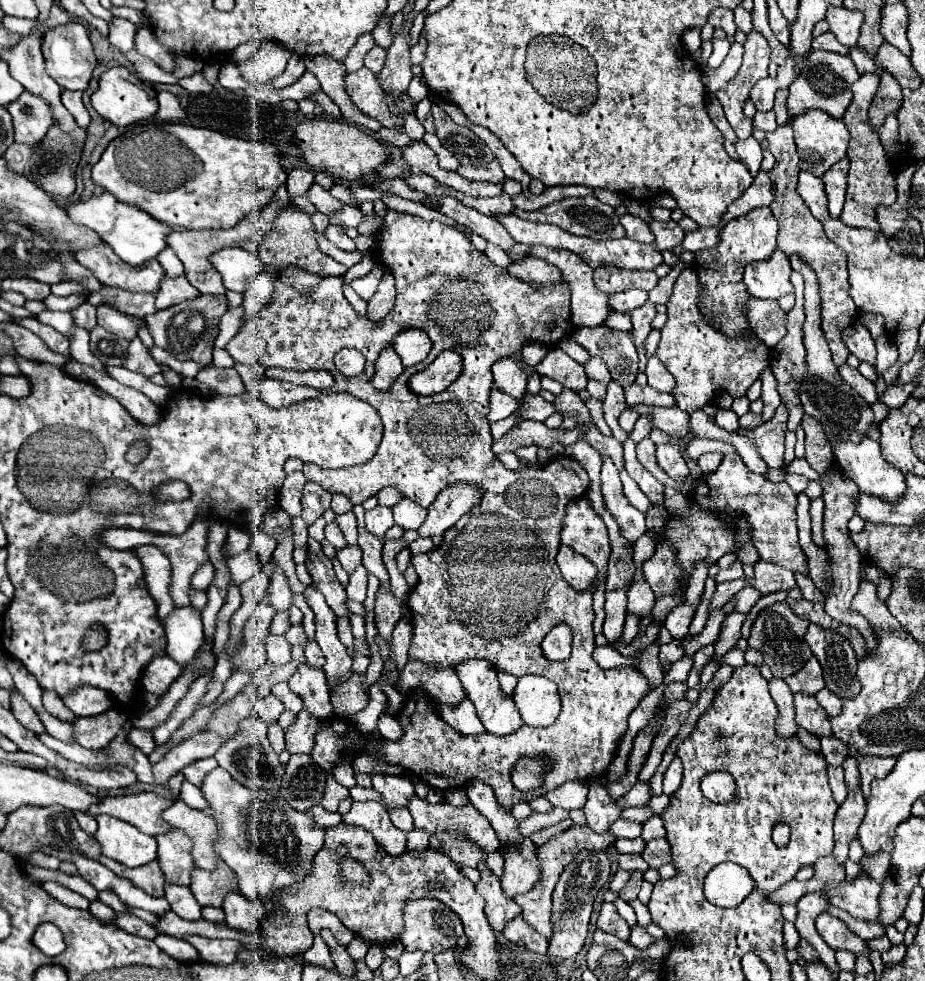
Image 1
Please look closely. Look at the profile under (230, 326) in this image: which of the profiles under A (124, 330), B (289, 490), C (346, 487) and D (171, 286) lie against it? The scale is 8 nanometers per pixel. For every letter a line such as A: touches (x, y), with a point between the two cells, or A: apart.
A: apart
B: apart
C: touches (234, 335)
D: apart

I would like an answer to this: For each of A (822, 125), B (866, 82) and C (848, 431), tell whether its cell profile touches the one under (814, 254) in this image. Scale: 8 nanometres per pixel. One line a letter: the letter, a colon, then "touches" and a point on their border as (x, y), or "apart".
A: touches (795, 147)
B: apart
C: touches (819, 305)

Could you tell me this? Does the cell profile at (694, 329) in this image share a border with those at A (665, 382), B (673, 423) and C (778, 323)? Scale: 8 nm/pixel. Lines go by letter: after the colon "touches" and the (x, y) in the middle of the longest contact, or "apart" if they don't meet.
A: touches (668, 371)
B: touches (682, 409)
C: touches (761, 340)

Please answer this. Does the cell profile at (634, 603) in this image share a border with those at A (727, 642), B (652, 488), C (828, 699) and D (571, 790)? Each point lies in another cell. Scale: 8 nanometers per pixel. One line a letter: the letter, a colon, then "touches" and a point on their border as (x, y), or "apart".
A: apart
B: apart
C: apart
D: apart

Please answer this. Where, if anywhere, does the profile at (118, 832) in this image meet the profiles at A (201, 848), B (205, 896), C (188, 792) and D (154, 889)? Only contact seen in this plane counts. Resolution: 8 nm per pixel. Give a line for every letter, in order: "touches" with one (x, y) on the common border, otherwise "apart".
A: apart
B: apart
C: apart
D: touches (125, 864)

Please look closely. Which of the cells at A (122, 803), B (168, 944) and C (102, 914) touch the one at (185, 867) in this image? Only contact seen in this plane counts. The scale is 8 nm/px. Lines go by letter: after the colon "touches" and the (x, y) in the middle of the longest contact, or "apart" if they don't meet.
A: touches (164, 833)
B: apart
C: apart

